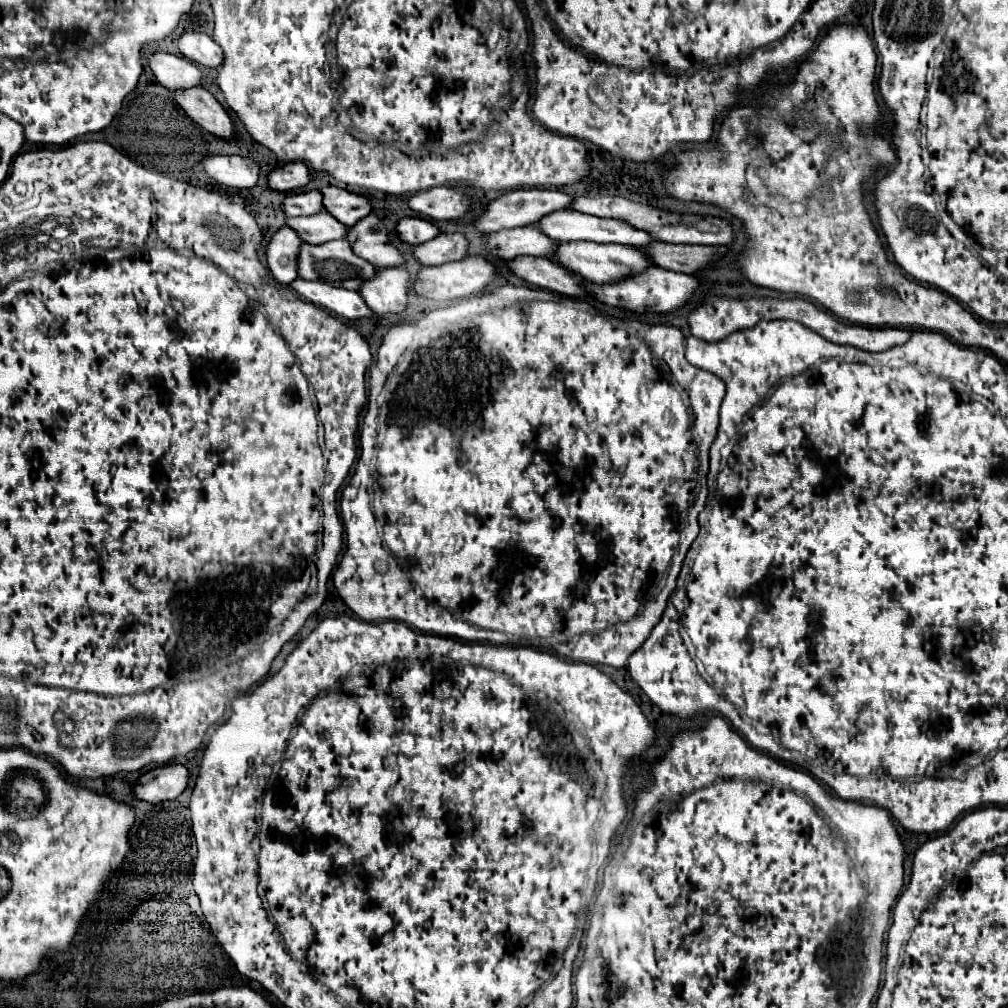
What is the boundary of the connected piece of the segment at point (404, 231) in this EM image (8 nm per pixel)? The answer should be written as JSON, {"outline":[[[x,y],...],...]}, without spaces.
{"outline":[[[412,215],[412,217],[404,217],[398,227],[396,227],[400,239],[408,245],[420,245],[426,243],[434,237],[440,235],[440,227],[434,225],[432,221],[420,217],[420,215]]]}

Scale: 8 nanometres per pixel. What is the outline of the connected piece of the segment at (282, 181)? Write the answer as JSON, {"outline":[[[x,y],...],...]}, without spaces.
{"outline":[[[300,161],[286,163],[284,167],[272,171],[270,177],[268,177],[270,187],[272,189],[278,189],[278,191],[292,191],[292,189],[298,189],[298,187],[308,185],[310,181],[312,181],[312,173]]]}

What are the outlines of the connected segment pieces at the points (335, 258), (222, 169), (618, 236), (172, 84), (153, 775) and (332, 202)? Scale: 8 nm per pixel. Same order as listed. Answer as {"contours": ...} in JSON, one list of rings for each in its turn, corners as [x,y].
{"contours":[[[[348,239],[328,241],[324,245],[308,245],[304,243],[300,249],[300,277],[308,281],[324,281],[334,287],[344,287],[352,291],[360,291],[362,283],[372,279],[378,273],[378,267],[356,255],[348,243]]],[[[208,155],[204,159],[206,173],[216,179],[224,187],[250,189],[258,183],[260,167],[256,161],[246,157],[224,157],[224,155]]],[[[558,211],[554,215],[544,217],[538,227],[556,241],[594,241],[594,243],[622,243],[632,247],[648,247],[650,243],[656,243],[656,239],[648,231],[640,231],[626,221],[620,219],[602,219],[594,215],[584,215],[578,211]]],[[[156,53],[150,57],[150,69],[154,71],[156,79],[172,91],[186,91],[202,85],[202,71],[184,57]]],[[[166,763],[144,773],[136,783],[136,797],[148,803],[162,803],[176,799],[188,787],[190,771],[182,763]]],[[[324,187],[320,191],[324,195],[326,211],[330,211],[336,219],[340,219],[340,223],[348,227],[356,225],[360,219],[372,213],[372,203],[364,195],[356,195],[340,187]]]]}

